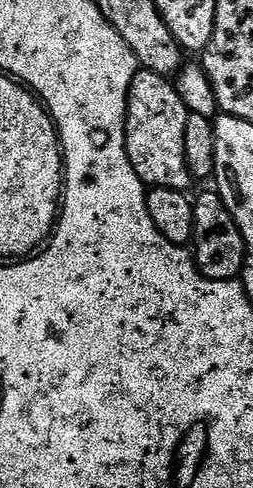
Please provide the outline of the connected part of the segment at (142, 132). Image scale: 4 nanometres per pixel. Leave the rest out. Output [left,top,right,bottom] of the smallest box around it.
[122,69,194,191]

